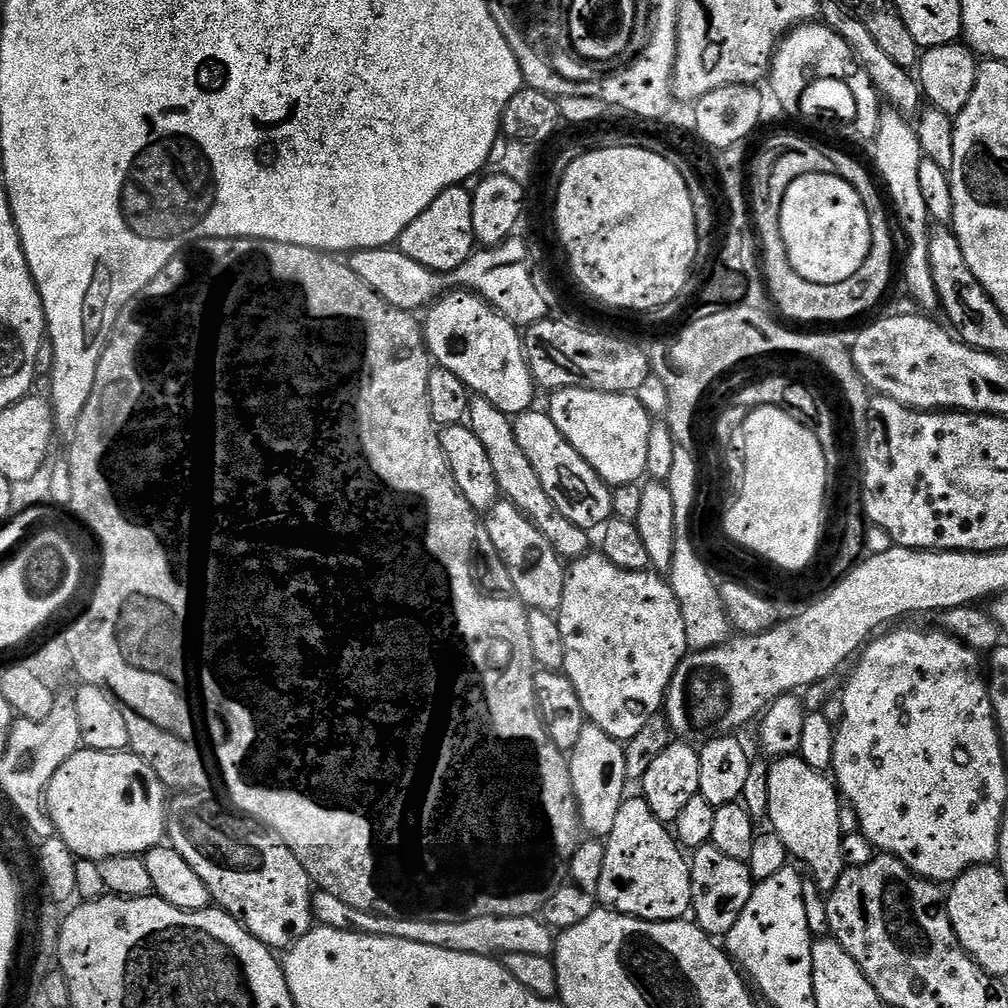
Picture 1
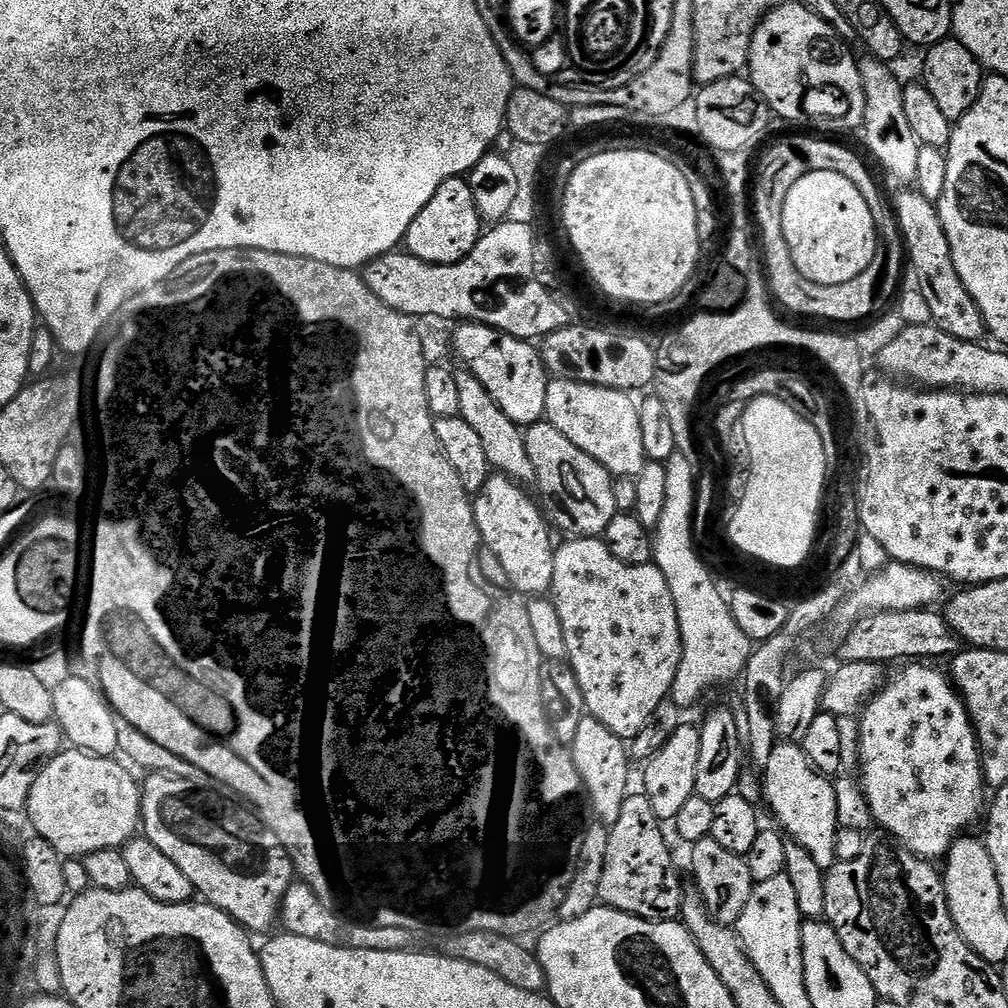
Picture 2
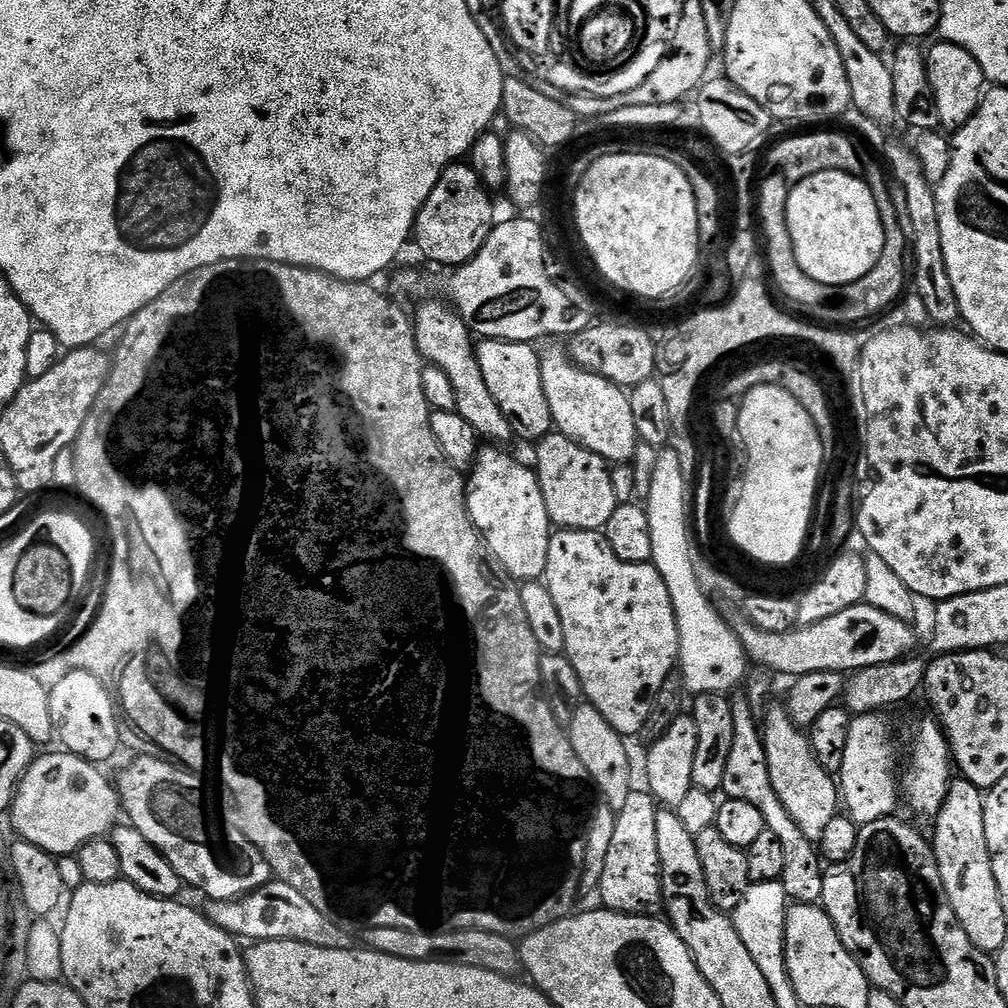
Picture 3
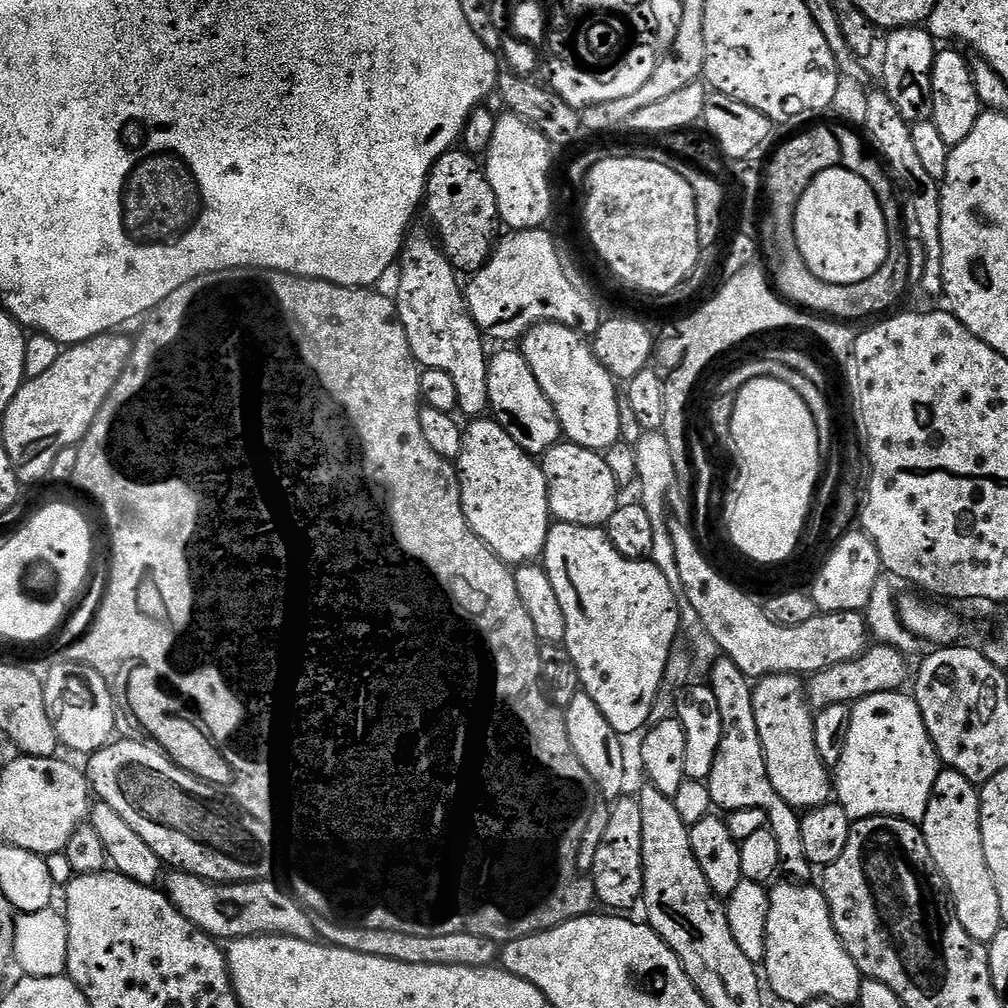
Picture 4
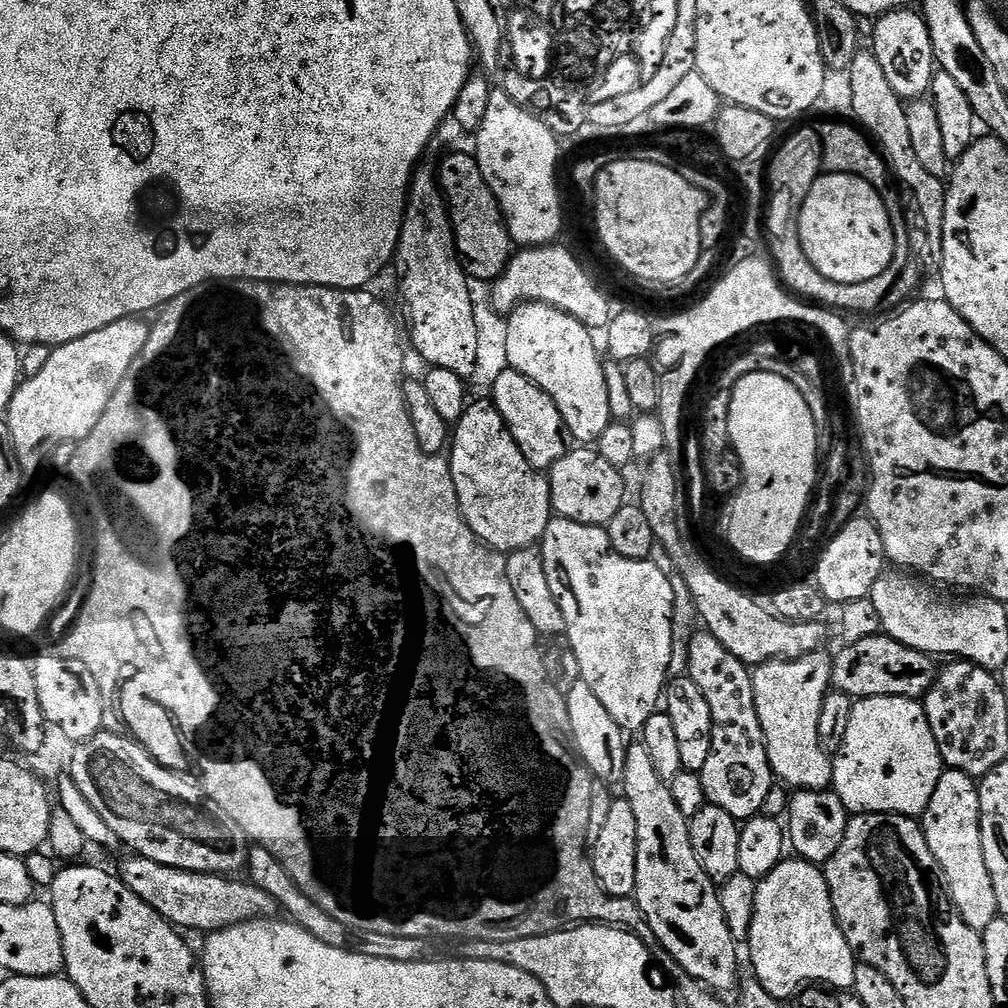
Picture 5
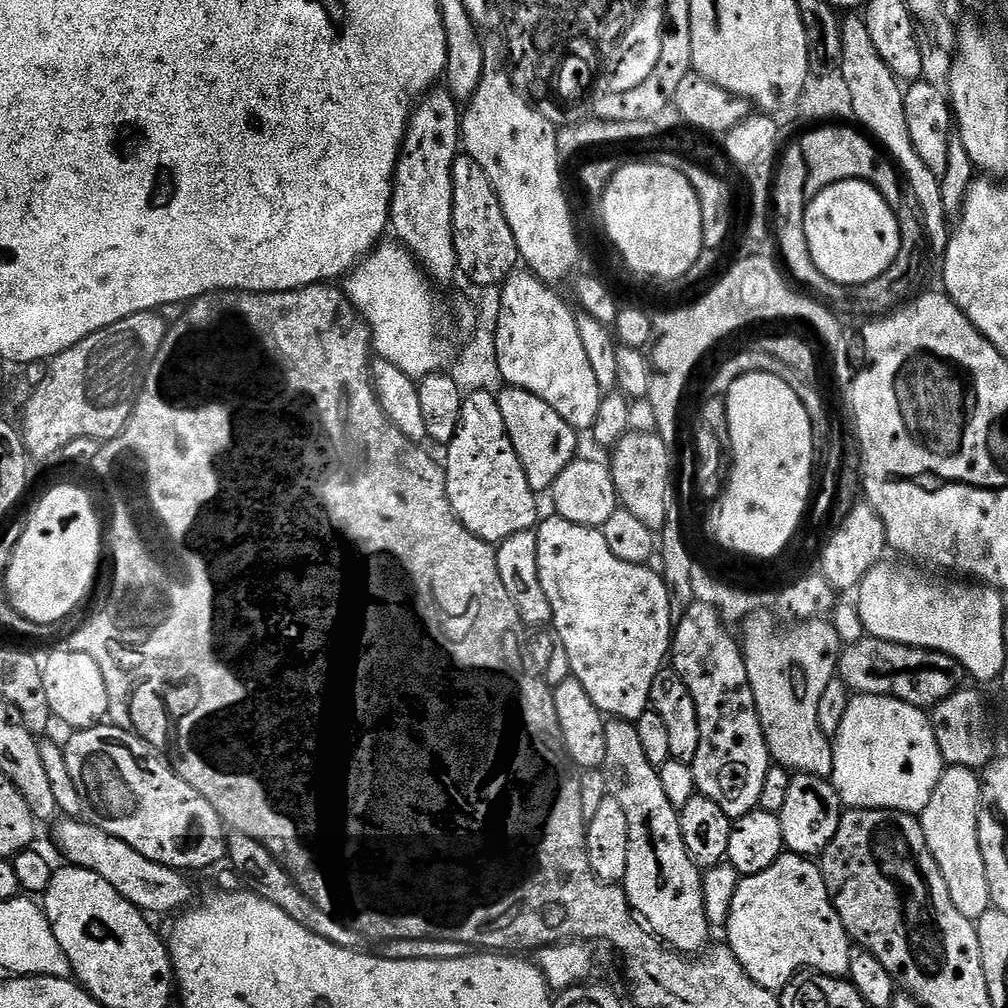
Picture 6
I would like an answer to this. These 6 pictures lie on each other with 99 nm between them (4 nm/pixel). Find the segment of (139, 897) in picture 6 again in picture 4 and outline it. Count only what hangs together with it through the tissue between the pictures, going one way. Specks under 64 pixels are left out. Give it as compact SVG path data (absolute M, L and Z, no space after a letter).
M169 871L168 901L191 924L220 942L240 940L244 936L289 936L295 940L315 941L316 921L294 897L265 878L243 880L241 884L218 884L189 872Z

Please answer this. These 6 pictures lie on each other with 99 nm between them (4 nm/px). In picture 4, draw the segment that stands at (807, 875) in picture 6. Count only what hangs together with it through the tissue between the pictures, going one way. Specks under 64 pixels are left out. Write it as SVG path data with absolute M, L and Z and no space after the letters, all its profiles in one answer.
M808 882L784 883L788 884L777 883L777 888L768 893L770 914L766 918L766 954L762 965L767 987L770 992L772 987L773 994L788 1004L807 1006L812 1000L830 1000L836 1006L855 1005L860 999L862 977L834 930L823 891L811 888L813 885Z

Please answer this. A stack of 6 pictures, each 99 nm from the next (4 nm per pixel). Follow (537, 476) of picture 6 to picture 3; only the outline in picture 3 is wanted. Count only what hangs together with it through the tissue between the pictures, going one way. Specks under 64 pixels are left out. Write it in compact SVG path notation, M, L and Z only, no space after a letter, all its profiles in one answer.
M481 339L476 344L478 366L482 370L482 378L486 378L486 386L490 386L490 394L494 394L494 402L506 414L512 424L513 433L524 440L539 442L553 431L554 425L550 414L550 402L546 402L546 390L542 390L541 353L531 343L518 341Z

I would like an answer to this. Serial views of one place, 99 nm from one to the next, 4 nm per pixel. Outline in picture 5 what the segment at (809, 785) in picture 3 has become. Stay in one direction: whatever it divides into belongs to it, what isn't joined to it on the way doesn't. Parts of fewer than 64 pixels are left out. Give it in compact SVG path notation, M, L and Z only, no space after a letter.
M821 650L818 652L811 652L806 654L802 658L797 660L767 660L764 664L759 665L752 672L752 685L754 686L754 706L758 710L758 722L762 726L762 734L764 735L764 745L766 746L766 754L768 755L768 761L772 767L773 777L781 785L787 786L792 790L818 790L819 788L827 789L832 783L832 761L833 757L829 753L822 750L820 745L820 735L818 734L818 714L822 714L822 702L824 697L828 695L830 691L830 685L832 683L832 662L833 657L827 656L827 651Z

